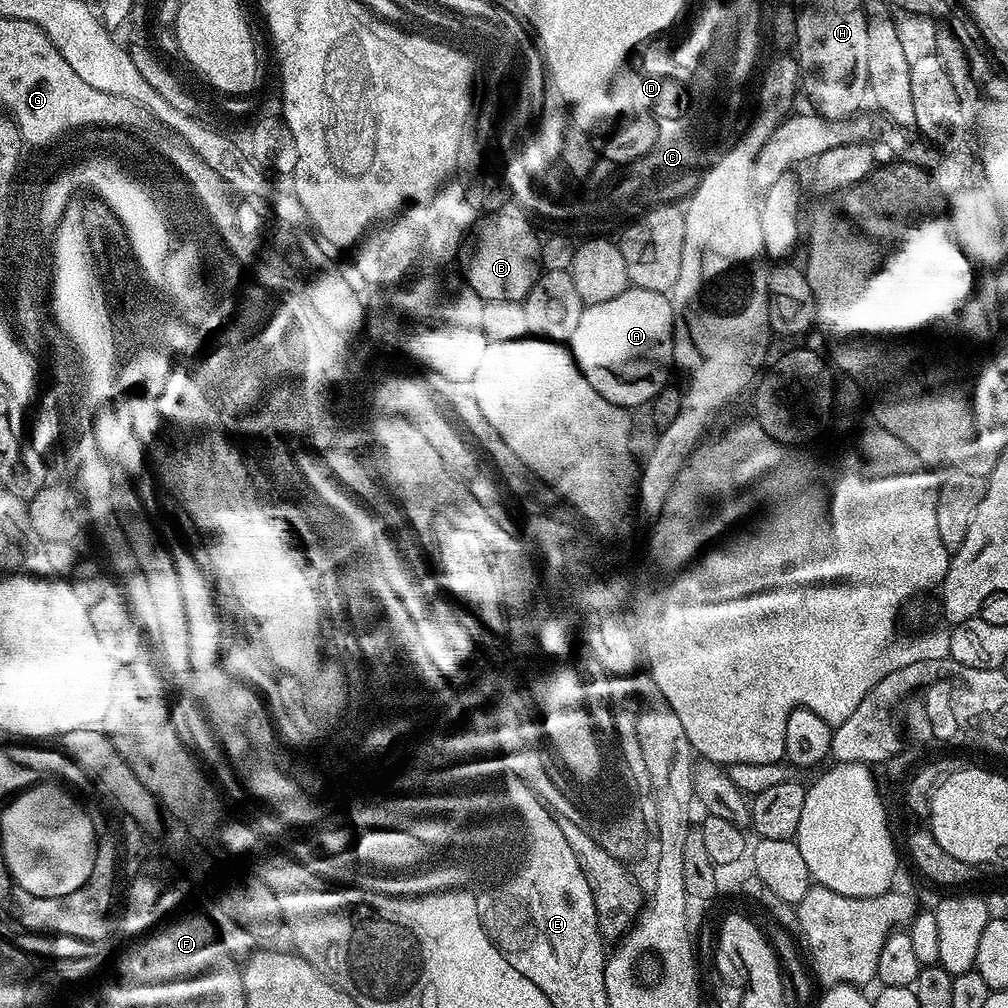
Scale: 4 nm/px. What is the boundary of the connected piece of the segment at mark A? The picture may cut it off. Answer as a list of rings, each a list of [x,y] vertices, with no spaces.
[[[629,286],[618,298],[610,302],[590,304],[582,310],[578,326],[570,341],[570,351],[580,367],[580,373],[610,402],[619,408],[635,410],[639,404],[651,405],[652,399],[669,383],[668,371],[673,371],[672,362],[672,301],[663,292],[642,290]]]

